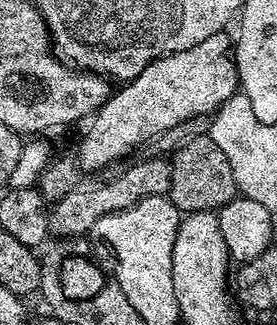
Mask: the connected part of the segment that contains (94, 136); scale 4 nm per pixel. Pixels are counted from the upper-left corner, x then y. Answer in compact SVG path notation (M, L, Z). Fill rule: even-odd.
M226 31L218 32L205 38L205 42L197 42L197 46L189 46L189 50L162 56L145 66L137 78L126 81L120 92L118 89L108 96L86 125L87 133L79 146L78 167L107 168L171 126L189 118L211 116L230 96L236 95L239 72L235 69L233 40L227 35Z

